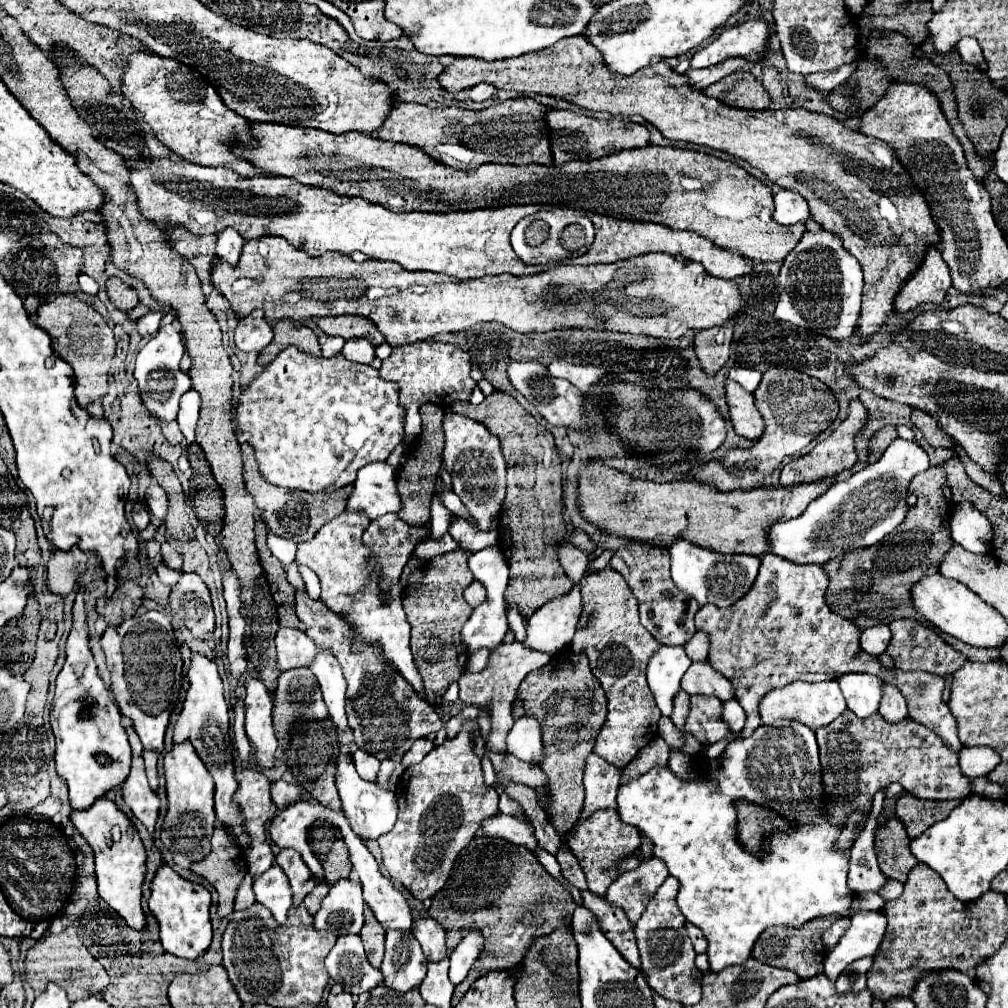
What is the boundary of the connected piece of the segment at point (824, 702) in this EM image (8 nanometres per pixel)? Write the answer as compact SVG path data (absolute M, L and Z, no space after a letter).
M796 681L792 685L786 685L786 687L780 687L780 689L772 689L770 693L766 693L760 699L760 707L758 707L764 725L768 725L768 723L772 723L776 719L792 717L792 719L800 719L802 723L806 723L812 731L832 723L840 713L844 713L844 709L846 709L846 701L842 697L838 681L822 681L822 683Z

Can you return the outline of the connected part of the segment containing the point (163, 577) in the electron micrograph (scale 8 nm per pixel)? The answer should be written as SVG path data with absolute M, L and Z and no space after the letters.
M158 565L158 569L156 569L156 573L158 573L158 579L164 583L164 585L176 585L178 583L178 579L180 579L180 571L174 571L174 569L168 569L166 565Z

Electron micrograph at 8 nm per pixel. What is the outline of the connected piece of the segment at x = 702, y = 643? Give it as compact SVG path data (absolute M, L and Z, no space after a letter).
M696 631L692 641L688 641L688 645L684 649L686 649L686 655L692 661L706 661L706 657L708 657L708 637L704 633Z

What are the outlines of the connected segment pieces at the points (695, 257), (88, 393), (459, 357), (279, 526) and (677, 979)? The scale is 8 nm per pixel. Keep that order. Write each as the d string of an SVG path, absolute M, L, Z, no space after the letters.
M590 213L588 217L596 227L596 239L594 239L592 247L580 257L582 265L588 265L588 263L614 263L618 259L628 259L628 257L660 251L660 253L668 253L672 257L682 257L682 259L702 263L702 267L708 273L712 273L714 277L722 277L722 279L736 279L736 277L748 275L750 269L752 269L752 263L746 261L742 255L718 249L708 239L704 239L704 237L700 237L696 233L690 233L690 231L672 231L672 229L660 225L660 223L622 221L622 219L594 215L594 213Z
M58 297L56 301L50 301L48 305L40 307L36 323L52 337L54 353L66 359L66 363L74 369L74 379L76 379L74 393L78 405L86 409L88 405L102 401L102 397L108 393L108 367L116 351L114 333L106 325L102 315L84 301L80 301L78 297Z
M422 341L392 349L392 355L382 361L380 377L400 385L400 403L406 407L406 439L416 439L420 435L420 405L436 403L446 409L454 401L468 401L472 389L476 387L470 379L470 369L470 357L460 347L450 343Z
M242 443L242 457L244 457L244 481L248 493L254 497L258 511L262 513L262 519L266 521L268 529L280 537L288 537L296 543L312 539L320 527L324 527L328 521L332 521L336 515L344 511L344 501L348 499L350 487L336 489L332 493L308 493L308 491L296 491L296 489L284 489L268 483L260 471L258 461L254 457L254 449L250 443Z
M668 877L652 901L648 903L644 915L634 925L640 959L642 959L642 973L646 975L648 985L662 995L664 999L678 1001L682 1005L696 1005L700 1001L700 985L702 985L702 971L694 965L696 951L692 941L684 929L684 915L676 909L676 889L680 883L674 877Z

